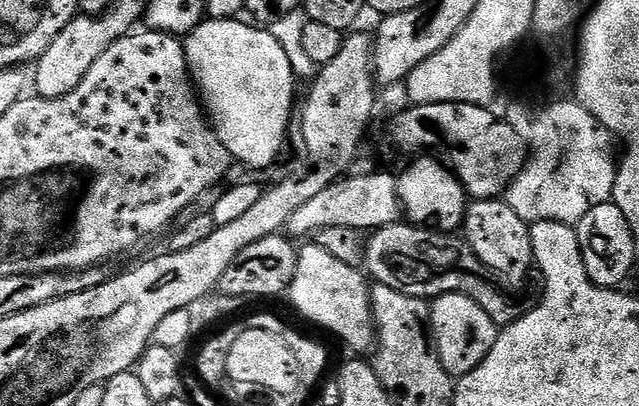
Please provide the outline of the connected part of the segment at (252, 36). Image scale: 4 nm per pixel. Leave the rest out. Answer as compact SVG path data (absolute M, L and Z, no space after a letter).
M204 19L185 40L187 49L187 66L191 69L191 79L197 89L197 95L209 117L209 123L215 129L217 138L229 150L232 161L248 164L251 168L267 168L279 156L279 151L283 148L283 143L287 140L287 127L291 124L291 107L295 104L295 72L291 69L291 60L287 57L285 49L279 45L279 40L275 36L270 36L267 32L262 32L254 23L242 24L242 19Z

